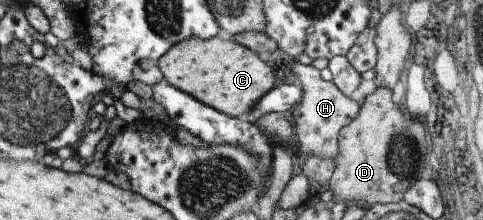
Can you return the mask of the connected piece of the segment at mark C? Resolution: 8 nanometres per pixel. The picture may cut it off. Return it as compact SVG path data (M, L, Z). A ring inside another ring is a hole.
M217 36L206 40L189 37L171 45L158 59L157 69L161 72L163 80L167 81L171 87L187 93L189 97L197 99L203 105L212 107L234 118L244 117L244 114L252 109L256 101L261 99L275 83L274 73L271 67L265 64L264 58L235 43L231 38L220 40Z

